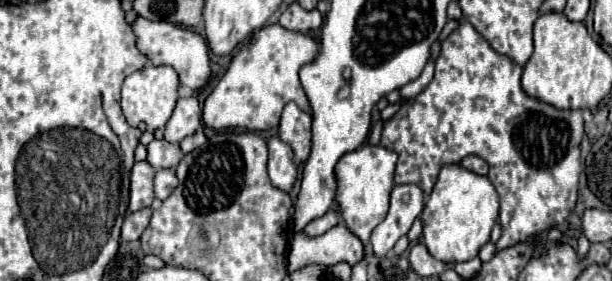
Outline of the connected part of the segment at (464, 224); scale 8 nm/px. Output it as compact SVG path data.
M461 164L443 166L421 214L423 242L429 254L445 264L471 260L477 256L479 248L489 242L497 216L499 196L487 176L471 174L471 170L465 170Z

